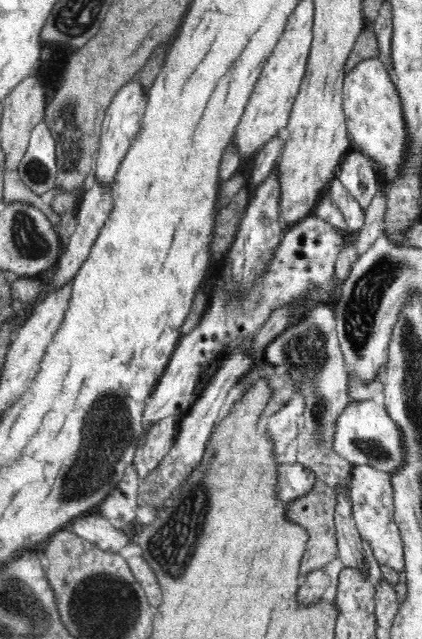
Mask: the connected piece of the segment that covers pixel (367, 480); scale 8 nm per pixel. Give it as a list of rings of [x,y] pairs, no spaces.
[[[352,465],[348,471],[351,483],[349,492],[352,513],[360,538],[367,540],[379,565],[387,566],[396,573],[406,572],[404,540],[393,516],[393,485],[391,477],[372,466]]]

